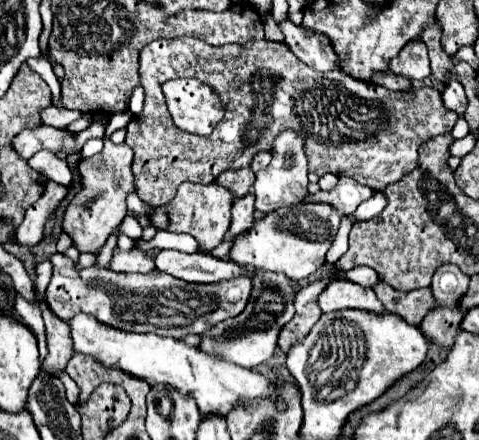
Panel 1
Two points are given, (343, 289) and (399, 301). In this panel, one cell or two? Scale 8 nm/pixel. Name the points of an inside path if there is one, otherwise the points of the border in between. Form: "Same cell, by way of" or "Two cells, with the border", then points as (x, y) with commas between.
Two cells, with the border (371, 287), (372, 290), (374, 290), (374, 292), (376, 293), (376, 296), (380, 299), (380, 302), (382, 302), (382, 304), (386, 307), (387, 311)

